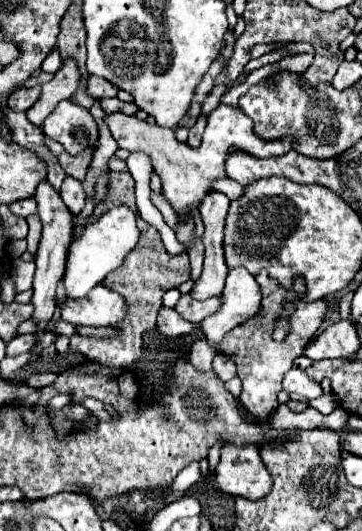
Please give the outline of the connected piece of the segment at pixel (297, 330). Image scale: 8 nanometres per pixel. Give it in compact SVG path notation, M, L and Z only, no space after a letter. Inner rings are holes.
M260 271L256 275L256 281L262 287L262 311L260 317L256 321L250 321L246 325L240 325L236 329L232 329L222 345L224 349L220 349L224 355L228 355L236 367L238 367L238 377L242 381L242 395L240 401L242 405L256 415L260 421L264 421L276 407L276 395L282 391L282 379L284 375L290 371L292 361L296 357L302 355L304 345L314 337L314 333L318 331L320 323L324 321L324 313L326 313L326 301L318 299L312 303L300 301L300 293L304 293L304 283L300 279L296 279L294 287L290 291L282 289L274 279L268 277L266 271ZM284 301L292 301L294 303L294 313L292 313L292 321L288 321L288 329L292 329L292 333L288 333L288 337L284 337L284 341L274 341L272 339L272 321L276 321L276 313L280 313L280 309L284 309Z

